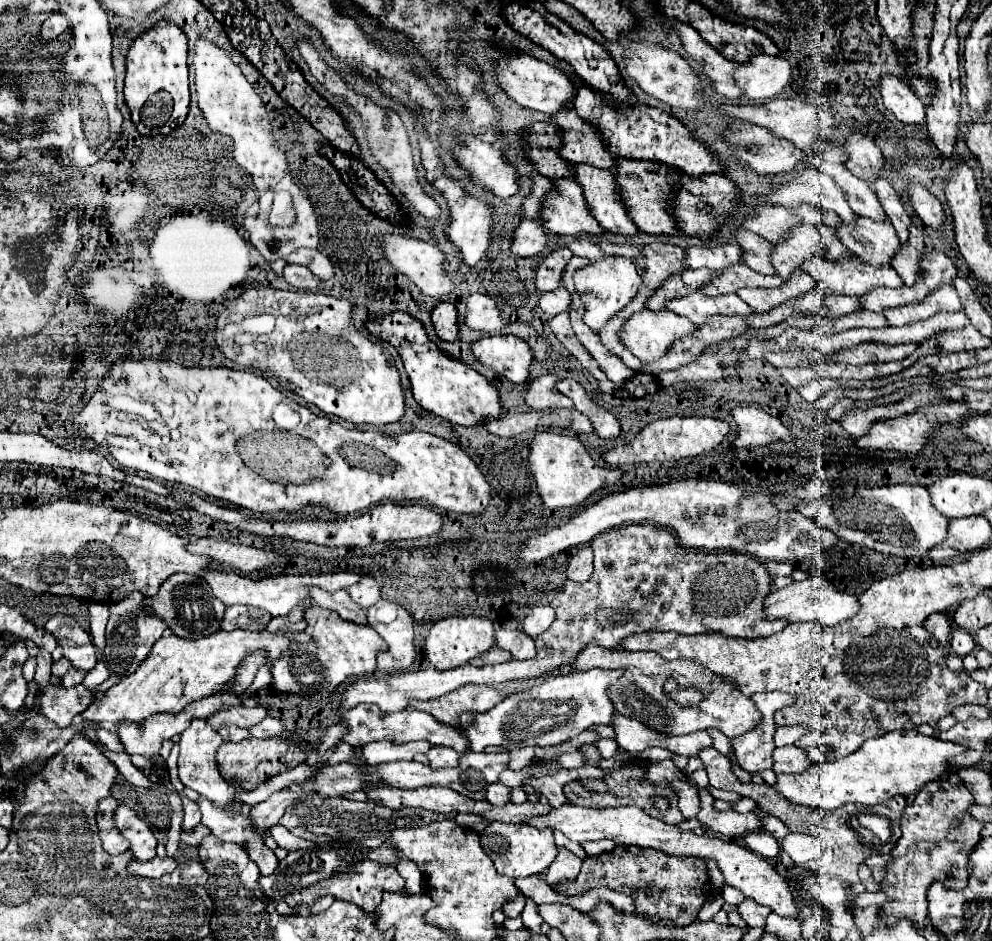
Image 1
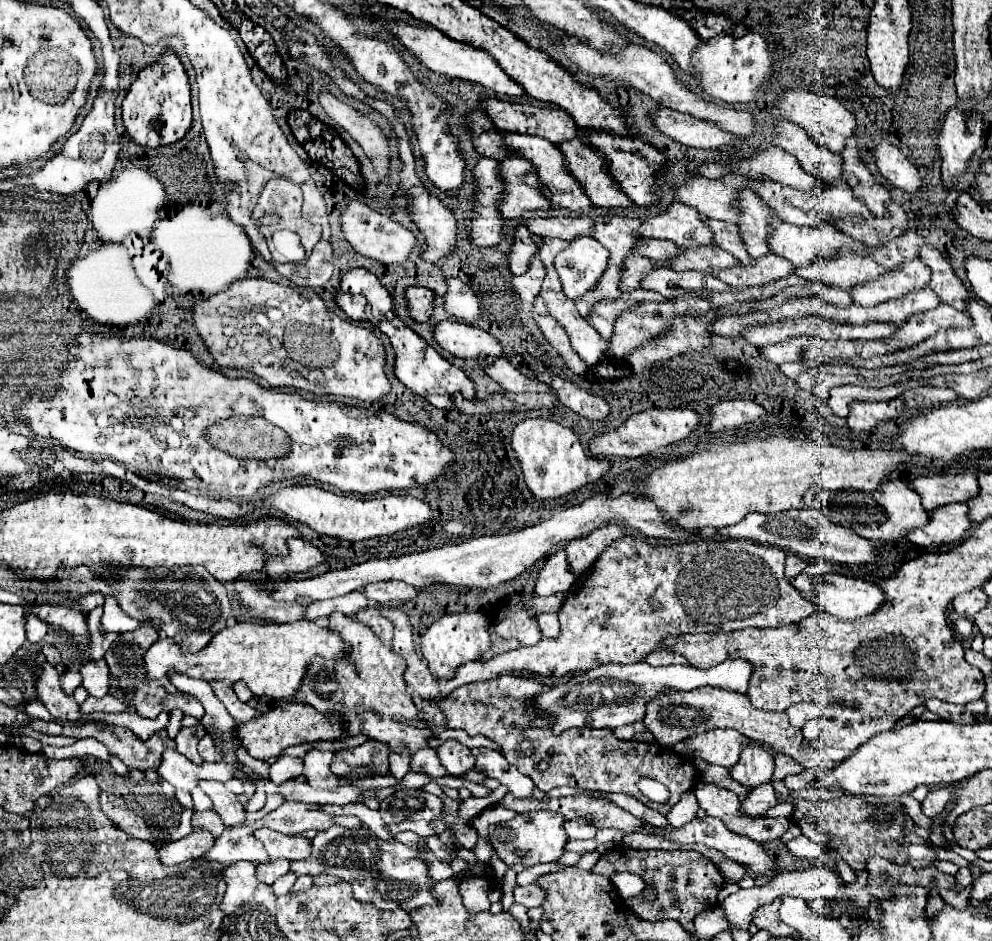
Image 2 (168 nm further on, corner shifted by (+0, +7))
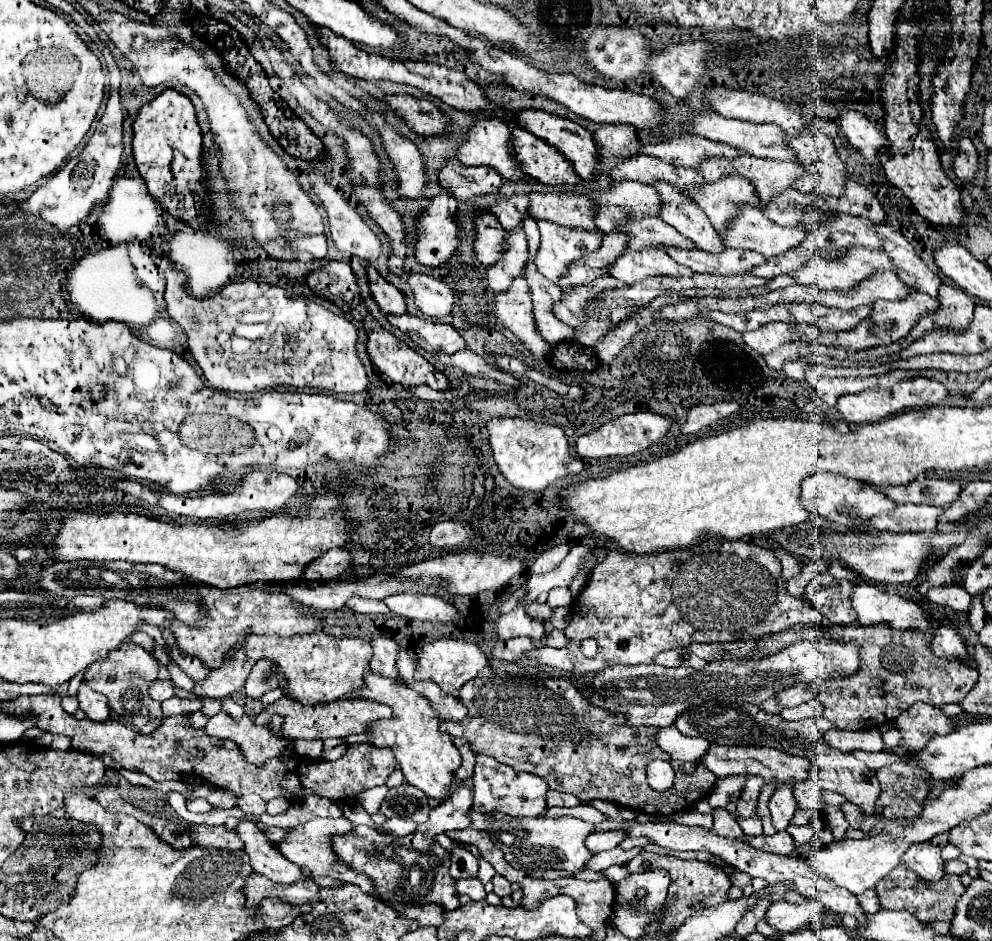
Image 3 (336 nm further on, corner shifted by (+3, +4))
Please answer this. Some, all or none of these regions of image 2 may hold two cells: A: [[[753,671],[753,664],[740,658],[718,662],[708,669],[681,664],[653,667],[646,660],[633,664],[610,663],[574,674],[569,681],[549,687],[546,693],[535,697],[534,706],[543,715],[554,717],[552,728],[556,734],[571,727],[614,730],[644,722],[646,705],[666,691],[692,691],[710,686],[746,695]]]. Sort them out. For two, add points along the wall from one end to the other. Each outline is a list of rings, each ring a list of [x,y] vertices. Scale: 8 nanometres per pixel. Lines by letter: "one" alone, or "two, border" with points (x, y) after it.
A: one

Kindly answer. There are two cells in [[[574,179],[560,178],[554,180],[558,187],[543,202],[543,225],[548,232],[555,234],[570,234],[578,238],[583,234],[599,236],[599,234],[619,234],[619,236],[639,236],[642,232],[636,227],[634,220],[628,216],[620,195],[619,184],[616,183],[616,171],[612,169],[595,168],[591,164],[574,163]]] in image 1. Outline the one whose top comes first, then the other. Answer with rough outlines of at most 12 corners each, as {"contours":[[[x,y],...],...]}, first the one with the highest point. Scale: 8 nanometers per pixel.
{"contours":[[[574,163],[585,201],[607,232],[639,236],[616,171]],[[568,178],[540,213],[554,235],[608,233],[592,217],[583,185]]]}

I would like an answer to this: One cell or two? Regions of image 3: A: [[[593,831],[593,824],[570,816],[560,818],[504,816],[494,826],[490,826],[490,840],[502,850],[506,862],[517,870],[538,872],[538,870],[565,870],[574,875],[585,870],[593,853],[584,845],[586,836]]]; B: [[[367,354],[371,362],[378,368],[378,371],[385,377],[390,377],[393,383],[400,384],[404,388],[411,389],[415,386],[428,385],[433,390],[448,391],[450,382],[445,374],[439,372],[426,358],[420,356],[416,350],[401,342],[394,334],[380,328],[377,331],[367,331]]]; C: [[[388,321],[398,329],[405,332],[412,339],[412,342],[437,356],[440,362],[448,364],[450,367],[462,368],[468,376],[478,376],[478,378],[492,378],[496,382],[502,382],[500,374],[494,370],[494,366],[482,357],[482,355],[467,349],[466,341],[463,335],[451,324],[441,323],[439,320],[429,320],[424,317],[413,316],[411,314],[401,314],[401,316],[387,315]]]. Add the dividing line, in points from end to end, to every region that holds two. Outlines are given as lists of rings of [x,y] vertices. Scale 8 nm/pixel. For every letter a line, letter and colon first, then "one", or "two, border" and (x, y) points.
A: one
B: one
C: two, border (466, 349), (459, 349), (453, 353), (437, 352), (435, 354)

